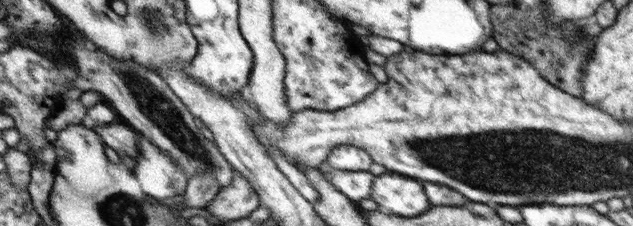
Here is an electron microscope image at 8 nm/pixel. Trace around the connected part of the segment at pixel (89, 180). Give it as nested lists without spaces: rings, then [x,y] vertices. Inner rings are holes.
[[[75,124],[69,126],[60,132],[60,137],[55,142],[57,147],[57,167],[59,173],[69,178],[83,194],[99,194],[105,186],[109,186],[113,182],[107,166],[105,166],[105,138],[90,129],[85,124]]]

